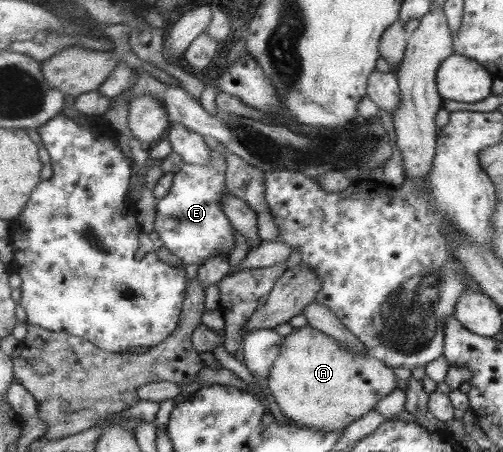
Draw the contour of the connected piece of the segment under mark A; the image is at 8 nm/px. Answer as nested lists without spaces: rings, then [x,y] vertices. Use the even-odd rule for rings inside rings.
[[[306,324],[293,328],[288,335],[282,337],[279,353],[270,365],[265,383],[285,417],[295,424],[330,432],[342,431],[351,422],[367,413],[382,397],[395,389],[395,380],[397,378],[392,369],[383,362],[371,357],[365,351],[358,356],[325,332]]]

